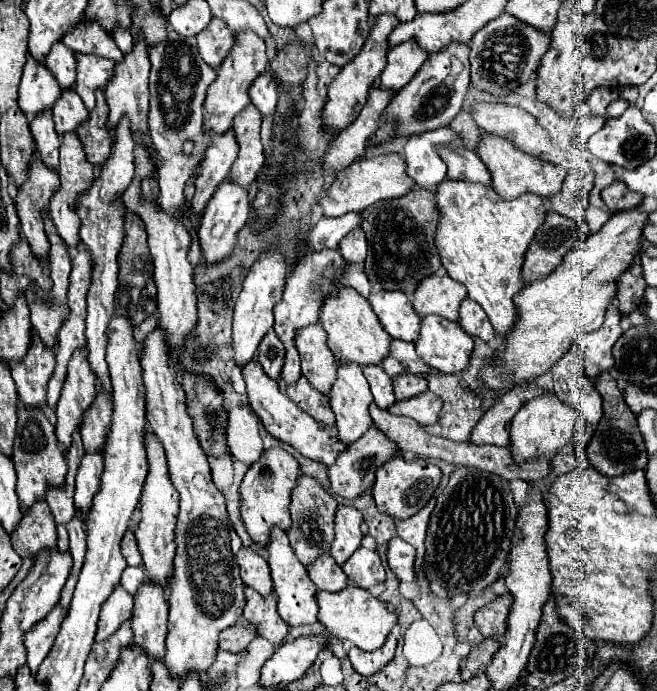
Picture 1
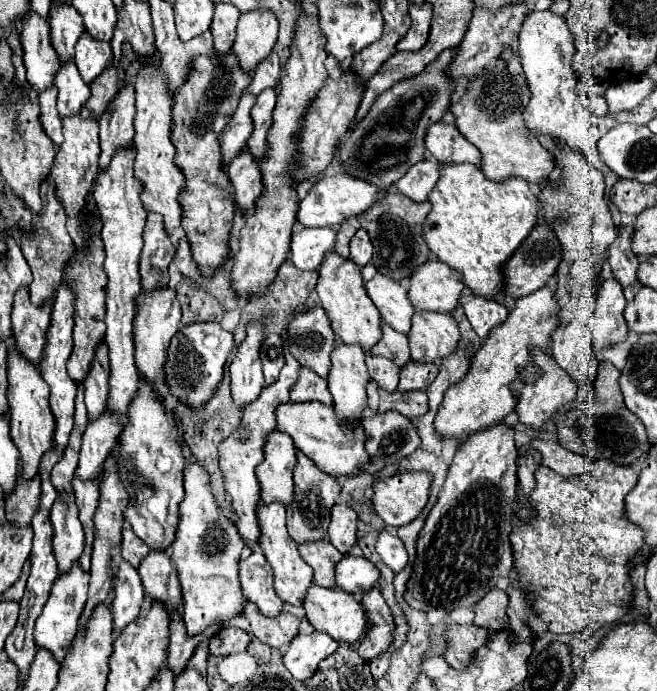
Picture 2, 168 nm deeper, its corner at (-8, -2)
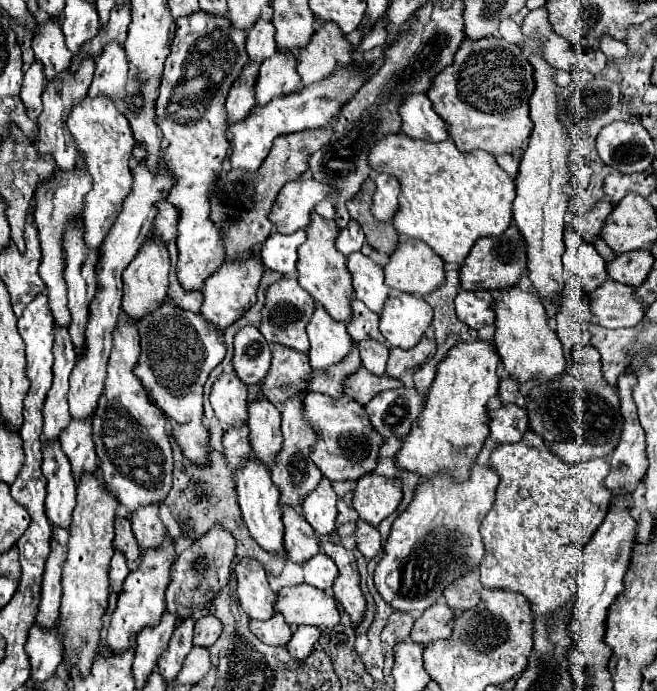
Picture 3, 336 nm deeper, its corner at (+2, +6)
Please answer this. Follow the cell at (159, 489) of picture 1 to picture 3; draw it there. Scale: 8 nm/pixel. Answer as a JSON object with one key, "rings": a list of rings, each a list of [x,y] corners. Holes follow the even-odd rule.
{"rings":[[[120,317],[112,333],[112,351],[106,367],[104,391],[98,397],[94,413],[94,443],[100,459],[102,477],[118,501],[132,513],[142,505],[160,505],[172,485],[172,447],[166,431],[166,419],[150,403],[142,383],[134,377],[134,361],[140,353],[140,335],[130,317]]]}

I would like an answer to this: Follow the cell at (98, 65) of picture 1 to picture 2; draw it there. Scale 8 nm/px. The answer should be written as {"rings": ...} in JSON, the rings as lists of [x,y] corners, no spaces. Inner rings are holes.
{"rings":[[[82,33],[80,41],[76,43],[74,63],[84,83],[92,85],[92,81],[100,77],[104,69],[110,67],[110,61],[112,61],[110,45],[100,45],[100,41],[88,41],[88,33]]]}

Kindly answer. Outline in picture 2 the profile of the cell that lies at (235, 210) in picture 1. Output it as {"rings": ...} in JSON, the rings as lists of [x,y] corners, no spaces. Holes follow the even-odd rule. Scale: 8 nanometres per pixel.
{"rings":[[[248,149],[236,157],[236,161],[228,167],[228,177],[234,187],[234,205],[246,213],[254,209],[254,201],[262,191],[262,175],[260,165],[254,157],[248,157]]]}

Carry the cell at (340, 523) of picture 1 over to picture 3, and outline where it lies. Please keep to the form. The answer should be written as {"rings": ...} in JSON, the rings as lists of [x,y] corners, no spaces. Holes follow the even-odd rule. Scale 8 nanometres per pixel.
{"rings":[[[326,477],[318,483],[318,487],[314,491],[310,491],[302,499],[304,517],[314,527],[316,533],[326,535],[336,529],[336,525],[334,525],[334,519],[338,515],[336,501],[338,501],[338,495],[334,493],[330,479],[326,479]]]}

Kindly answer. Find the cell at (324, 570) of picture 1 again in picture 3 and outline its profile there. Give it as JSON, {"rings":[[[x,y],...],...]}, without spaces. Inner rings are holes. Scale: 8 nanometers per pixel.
{"rings":[[[290,505],[282,507],[282,523],[284,523],[284,549],[290,561],[302,565],[314,557],[318,549],[318,539],[314,529],[310,529],[308,521]]]}

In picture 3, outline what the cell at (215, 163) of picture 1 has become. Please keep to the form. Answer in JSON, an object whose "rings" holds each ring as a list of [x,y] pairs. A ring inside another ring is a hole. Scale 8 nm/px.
{"rings":[[[250,61],[246,65],[246,69],[242,69],[240,77],[234,81],[234,85],[228,93],[228,101],[226,101],[226,111],[228,111],[230,123],[236,123],[236,121],[242,121],[244,117],[248,117],[250,109],[256,105],[254,85],[258,79],[258,69],[260,69],[260,63]]]}

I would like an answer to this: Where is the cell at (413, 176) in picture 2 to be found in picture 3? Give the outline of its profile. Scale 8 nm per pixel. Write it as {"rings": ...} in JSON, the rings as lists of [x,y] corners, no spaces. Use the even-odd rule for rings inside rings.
{"rings":[[[376,175],[376,193],[372,197],[372,217],[380,223],[388,223],[398,209],[398,181],[394,177]]]}

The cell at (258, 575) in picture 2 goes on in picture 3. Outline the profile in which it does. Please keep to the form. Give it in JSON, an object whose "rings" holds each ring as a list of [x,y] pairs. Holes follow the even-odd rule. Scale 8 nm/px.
{"rings":[[[242,559],[234,565],[238,579],[238,601],[250,619],[270,619],[274,615],[274,591],[268,585],[268,577],[254,559]]]}

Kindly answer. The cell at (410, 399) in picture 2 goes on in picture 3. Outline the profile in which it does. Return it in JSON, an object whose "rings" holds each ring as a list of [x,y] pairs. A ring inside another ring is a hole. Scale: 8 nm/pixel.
{"rings":[[[360,367],[356,373],[344,379],[344,393],[356,399],[360,405],[366,405],[376,393],[386,391],[386,389],[396,389],[402,387],[400,379],[392,379],[388,375],[374,375]]]}

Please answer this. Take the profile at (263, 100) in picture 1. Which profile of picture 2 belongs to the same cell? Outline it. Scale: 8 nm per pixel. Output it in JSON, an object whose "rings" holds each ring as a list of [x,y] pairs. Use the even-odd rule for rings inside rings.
{"rings":[[[272,53],[268,59],[264,59],[256,67],[254,77],[252,77],[252,83],[248,85],[248,91],[252,95],[260,95],[264,89],[278,89],[280,75],[282,75],[280,57],[278,57],[278,53]]]}

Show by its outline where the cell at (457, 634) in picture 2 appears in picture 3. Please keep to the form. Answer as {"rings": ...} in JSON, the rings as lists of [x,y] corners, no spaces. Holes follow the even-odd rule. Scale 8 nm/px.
{"rings":[[[444,601],[430,605],[430,609],[426,609],[422,617],[414,621],[410,637],[424,645],[436,639],[446,639],[450,637],[450,627],[446,625],[450,619],[452,619],[452,609]]]}

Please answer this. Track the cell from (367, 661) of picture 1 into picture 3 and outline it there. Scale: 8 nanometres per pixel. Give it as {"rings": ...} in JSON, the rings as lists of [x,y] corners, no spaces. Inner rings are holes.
{"rings":[[[336,531],[328,535],[318,535],[320,551],[332,557],[332,561],[338,567],[338,577],[334,579],[334,585],[332,585],[334,597],[336,601],[344,605],[346,613],[352,617],[354,627],[356,627],[366,611],[366,601],[360,591],[360,575],[358,575],[358,567],[356,567],[356,559],[352,551],[334,543],[334,537],[336,537]]]}

